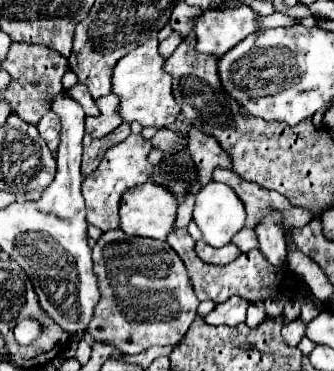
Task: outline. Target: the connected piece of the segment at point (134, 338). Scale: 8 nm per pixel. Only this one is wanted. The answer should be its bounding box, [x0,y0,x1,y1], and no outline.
[88,236,200,354]

